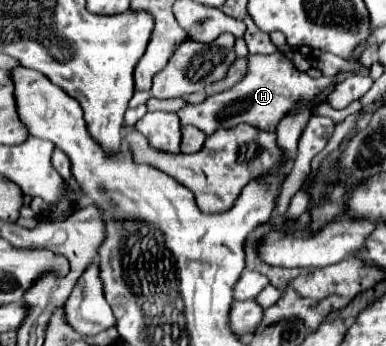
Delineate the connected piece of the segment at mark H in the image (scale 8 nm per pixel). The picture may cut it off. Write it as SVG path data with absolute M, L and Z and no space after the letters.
M282 53L272 55L248 55L248 71L240 83L232 89L222 91L218 95L206 97L200 105L186 105L178 111L182 125L194 125L206 135L212 135L218 129L236 127L238 123L248 123L260 131L276 131L278 123L300 103L312 103L330 83L341 82L352 71L344 71L333 77L322 76L317 79L308 77L306 73L298 71Z

